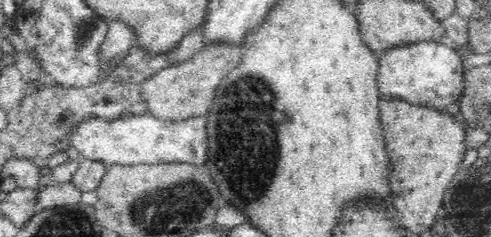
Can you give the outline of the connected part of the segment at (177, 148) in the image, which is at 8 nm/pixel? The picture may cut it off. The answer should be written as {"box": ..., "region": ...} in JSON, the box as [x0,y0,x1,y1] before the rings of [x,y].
{"box":[74,115,209,165],"region":[[[126,115],[113,122],[92,120],[74,135],[74,148],[86,159],[101,161],[105,165],[138,165],[162,163],[188,163],[207,165],[209,161],[209,131],[207,116],[191,117],[182,121],[161,122],[151,115]]]}

